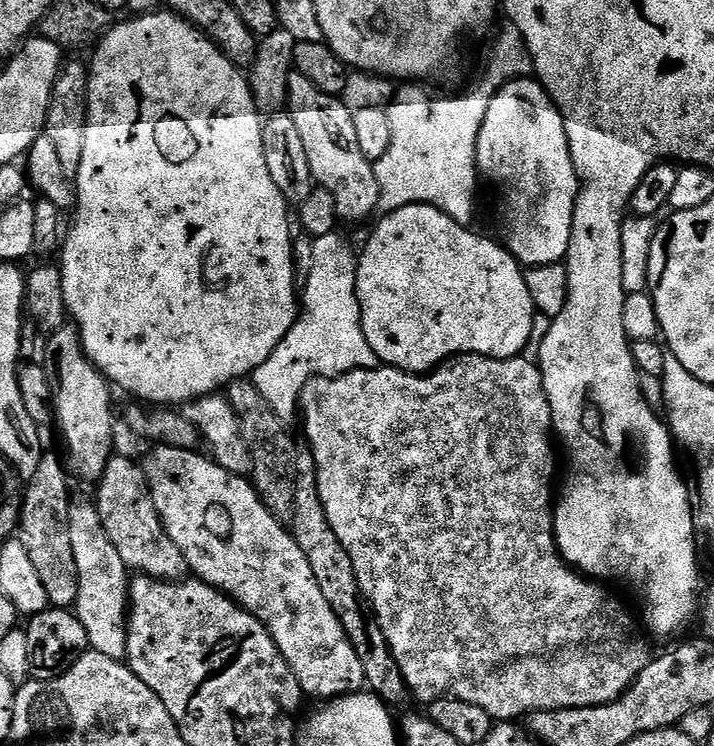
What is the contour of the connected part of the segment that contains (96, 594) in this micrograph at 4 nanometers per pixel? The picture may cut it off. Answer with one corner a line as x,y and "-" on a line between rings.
73,499
70,506
70,542
74,546
74,562
78,562
78,598
75,614
86,626
86,638
91,651
106,654
106,658
123,661
128,654
128,614
130,611
130,570
122,562
118,550
114,550
114,542
110,542
110,534
102,526
100,512
91,499

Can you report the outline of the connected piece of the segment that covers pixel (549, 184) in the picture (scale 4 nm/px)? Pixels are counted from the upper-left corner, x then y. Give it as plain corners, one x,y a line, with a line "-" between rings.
512,80
497,92
490,102
490,110
486,110
486,118
478,134
476,164
477,171
501,191
502,204
512,217
512,220
504,224
504,240
511,254
526,268
561,263
569,250
580,179
577,178
570,156
564,115
556,109
556,103
548,97
547,90
541,86
539,80

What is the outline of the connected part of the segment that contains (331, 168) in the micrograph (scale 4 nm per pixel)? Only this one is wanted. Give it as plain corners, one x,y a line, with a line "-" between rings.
293,70
289,74
286,111
298,126
313,181
334,194
337,217
356,224
359,220
368,220
372,215
377,215
380,191
376,170
373,161
362,155
354,131
353,112
345,106
343,99
318,90
314,82
302,78
300,72

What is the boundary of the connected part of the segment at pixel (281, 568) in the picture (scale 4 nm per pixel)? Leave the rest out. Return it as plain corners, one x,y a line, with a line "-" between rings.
169,444
153,449
142,460
146,482
166,534
170,534
174,546
182,550
182,558
186,558
188,572
211,588
225,592
241,608
264,621
282,658
286,658
290,670
294,670
300,689
309,697
321,696
319,699
327,702
337,696
351,696
353,692
361,691
365,687
362,662
358,662
354,646
350,646
330,602
326,602
322,595
314,570
310,570
310,562
306,562
306,554
302,554
291,531
276,521
279,520
277,513
267,508
253,481
230,474
230,470
222,470
211,455
200,453
200,450
172,448

